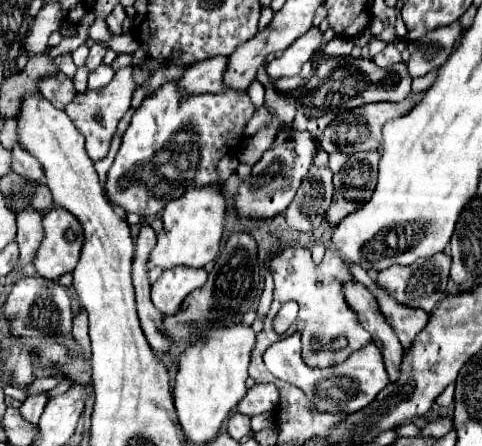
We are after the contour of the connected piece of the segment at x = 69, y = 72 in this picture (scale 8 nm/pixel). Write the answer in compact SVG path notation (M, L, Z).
M64 52L64 54L60 54L60 56L56 56L56 64L58 64L58 68L66 74L66 76L74 76L76 74L76 66L74 66L74 62L72 62L72 56L70 56L70 52Z

